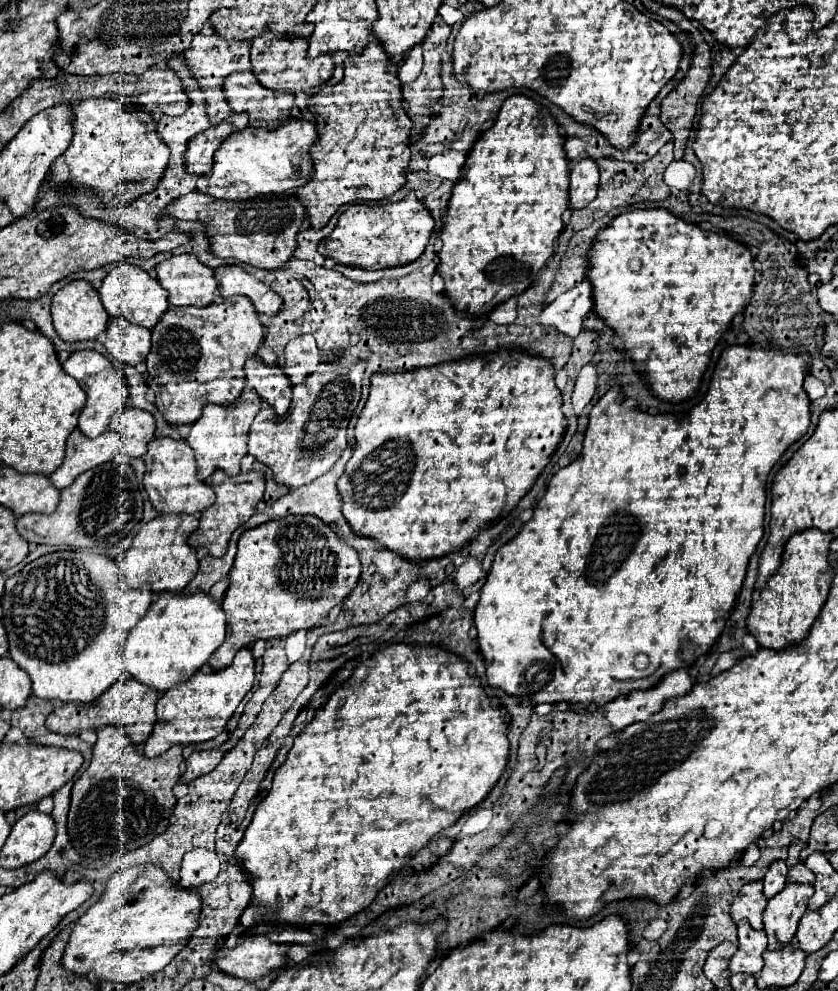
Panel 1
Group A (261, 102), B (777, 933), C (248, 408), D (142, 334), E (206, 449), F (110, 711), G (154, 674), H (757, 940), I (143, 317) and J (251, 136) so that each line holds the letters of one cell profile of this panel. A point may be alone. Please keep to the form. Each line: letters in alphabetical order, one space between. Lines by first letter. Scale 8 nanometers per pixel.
A
B
C E
D
F
G
H
I
J

